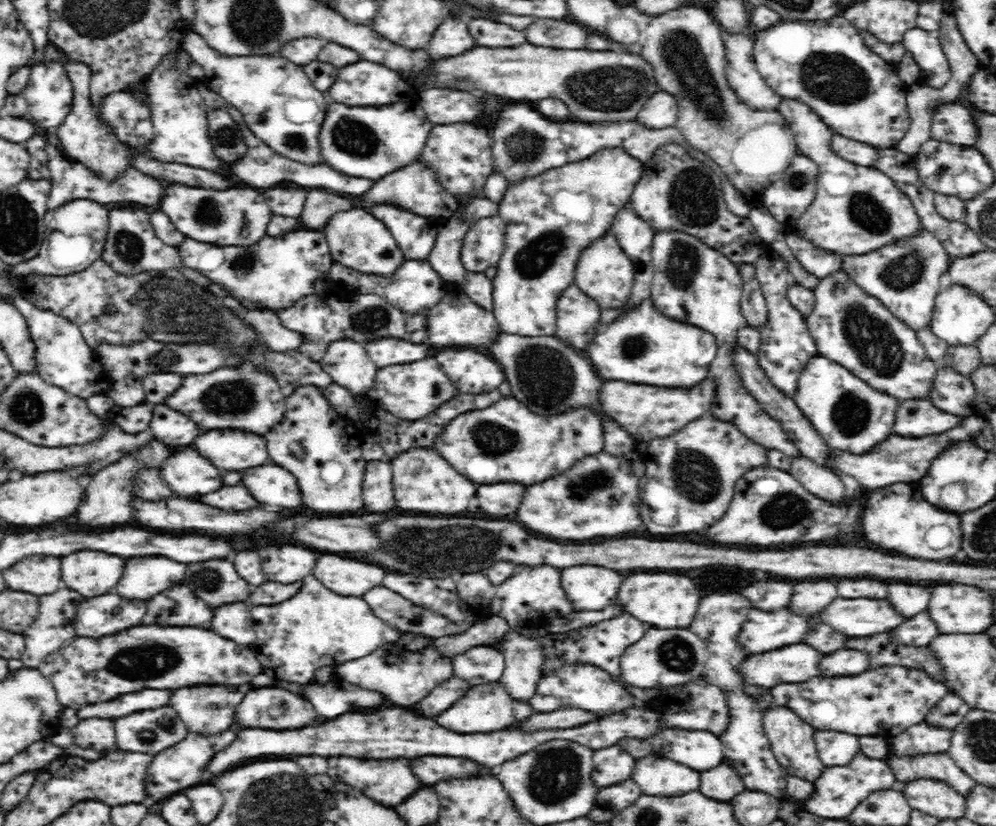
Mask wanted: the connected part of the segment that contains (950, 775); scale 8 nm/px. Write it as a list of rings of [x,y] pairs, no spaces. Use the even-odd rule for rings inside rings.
[[[948,754],[906,755],[906,758],[892,758],[892,755],[888,755],[885,759],[888,766],[894,770],[896,779],[906,785],[914,782],[914,779],[934,776],[933,779],[950,785],[963,798],[968,798],[976,786],[976,782],[970,779]]]

